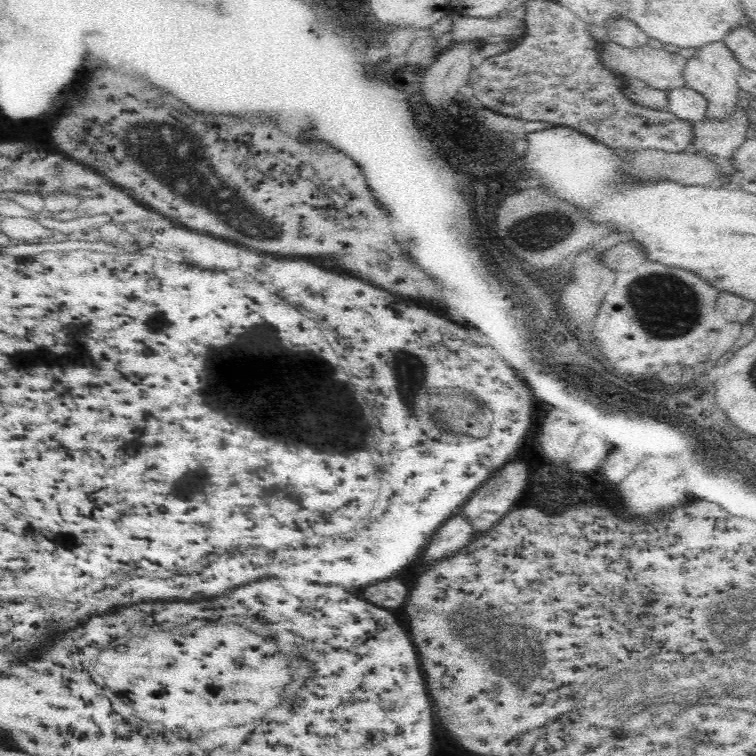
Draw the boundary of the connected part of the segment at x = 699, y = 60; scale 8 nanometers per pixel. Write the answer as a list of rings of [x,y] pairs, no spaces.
[[[723,41],[710,42],[696,48],[696,54],[686,59],[684,66],[685,86],[693,88],[707,100],[705,118],[712,120],[726,120],[736,110],[736,104],[741,104],[743,99],[738,95],[739,86],[737,77],[741,74],[743,66],[732,54],[732,51],[723,44]]]

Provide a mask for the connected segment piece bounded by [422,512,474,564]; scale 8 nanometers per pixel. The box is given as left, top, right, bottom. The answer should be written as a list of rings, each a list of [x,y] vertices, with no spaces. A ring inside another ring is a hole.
[[[462,514],[452,516],[448,522],[444,522],[440,526],[440,530],[430,538],[422,560],[426,564],[432,564],[436,560],[442,560],[446,556],[452,556],[458,552],[458,548],[462,548],[464,544],[468,544],[472,540],[472,526],[468,524],[468,519]]]

